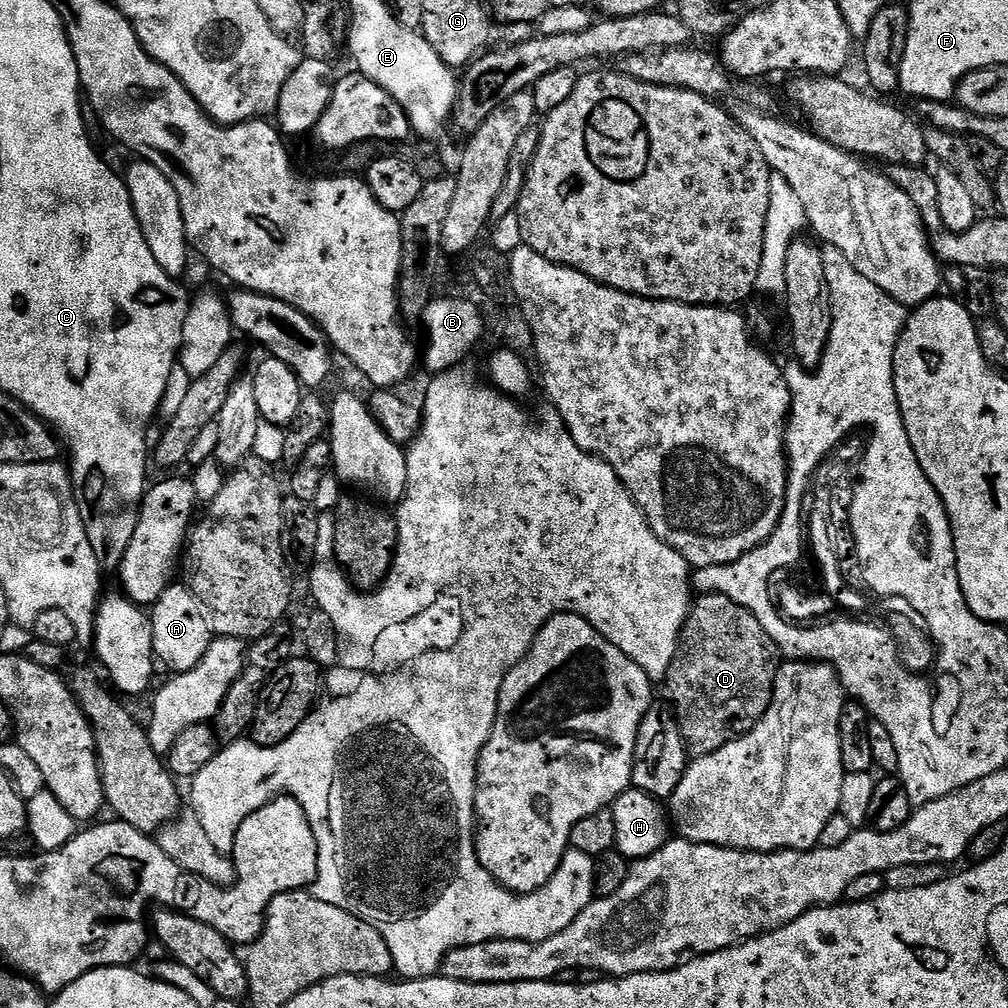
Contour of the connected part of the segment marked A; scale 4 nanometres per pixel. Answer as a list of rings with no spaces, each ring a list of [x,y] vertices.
[[[176,583],[168,587],[150,608],[152,650],[155,659],[163,667],[165,664],[166,667],[172,668],[173,673],[185,672],[198,666],[214,639],[210,617],[200,599],[183,583]]]

